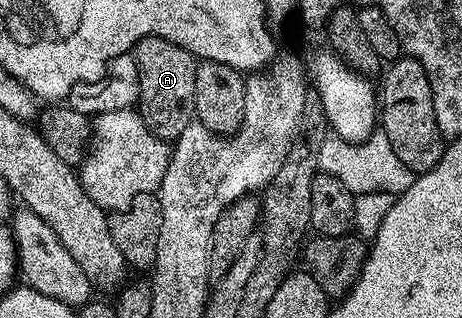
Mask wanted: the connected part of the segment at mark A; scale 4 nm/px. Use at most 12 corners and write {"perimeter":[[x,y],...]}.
{"perimeter":[[141,38],[137,111],[174,142],[193,120],[196,57]]}

